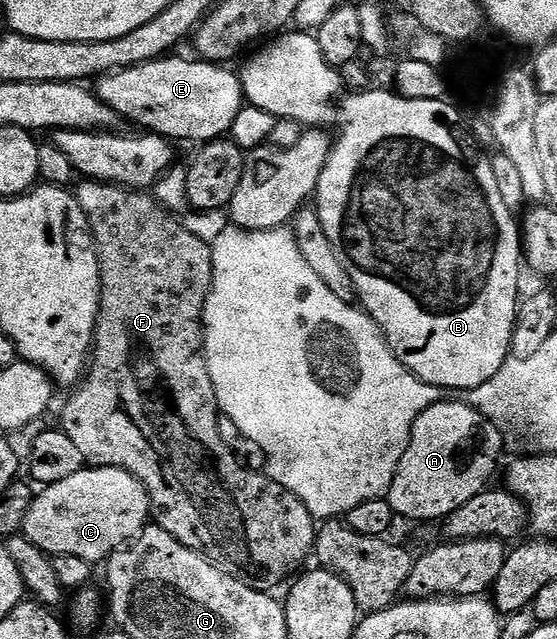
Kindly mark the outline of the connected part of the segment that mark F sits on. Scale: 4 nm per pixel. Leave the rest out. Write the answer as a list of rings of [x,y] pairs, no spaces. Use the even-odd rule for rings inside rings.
[[[89,178],[83,179],[81,183],[82,185],[76,188],[76,195],[78,204],[86,215],[86,221],[90,224],[94,246],[98,249],[98,261],[102,267],[102,301],[94,331],[92,363],[81,383],[69,393],[70,401],[62,408],[61,431],[66,432],[68,438],[72,438],[72,443],[78,447],[87,465],[96,468],[123,468],[135,476],[150,495],[150,510],[157,527],[168,530],[168,534],[172,534],[176,542],[188,546],[194,552],[201,552],[207,560],[220,568],[225,568],[230,576],[237,576],[239,580],[253,582],[258,586],[278,584],[285,576],[293,577],[303,567],[301,564],[305,562],[306,555],[309,557],[314,551],[316,535],[314,515],[310,513],[308,506],[304,506],[304,502],[300,502],[300,498],[296,498],[296,494],[292,494],[292,490],[284,490],[284,486],[277,484],[271,476],[266,475],[265,471],[253,472],[252,469],[245,468],[234,457],[237,456],[235,449],[229,448],[220,438],[218,429],[220,409],[216,390],[212,386],[212,378],[208,374],[206,365],[202,327],[202,312],[206,309],[206,299],[214,281],[214,254],[211,245],[196,238],[196,234],[185,228],[178,217],[170,215],[149,191],[124,188]]]

